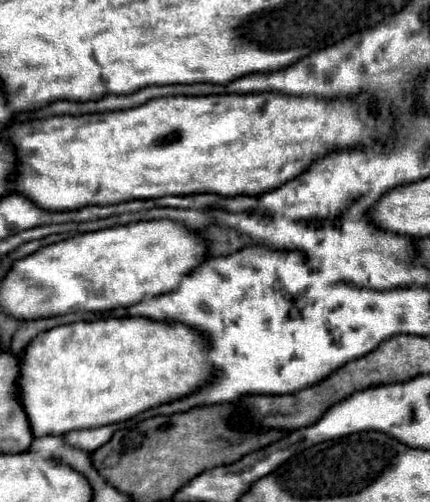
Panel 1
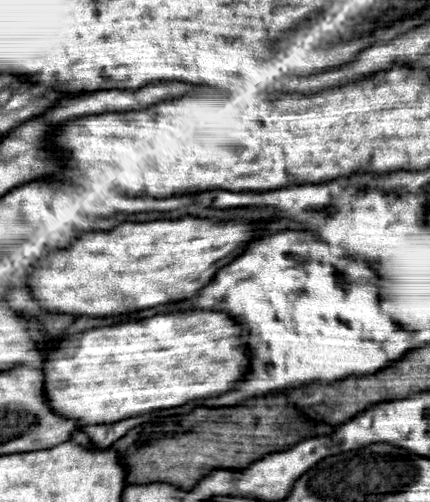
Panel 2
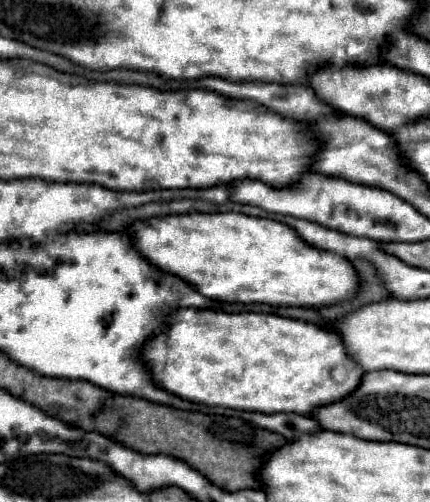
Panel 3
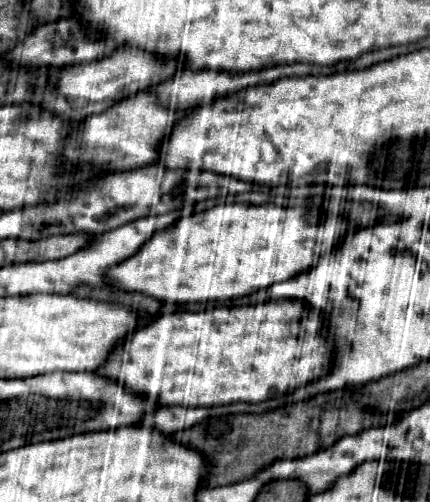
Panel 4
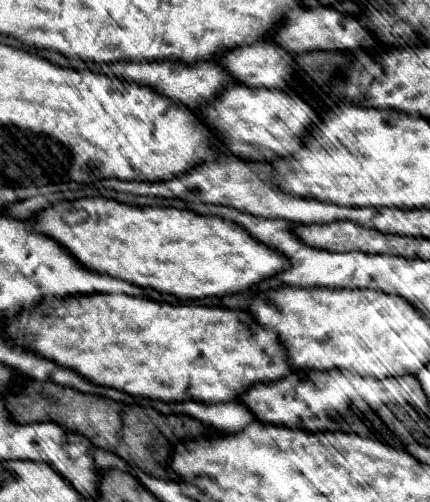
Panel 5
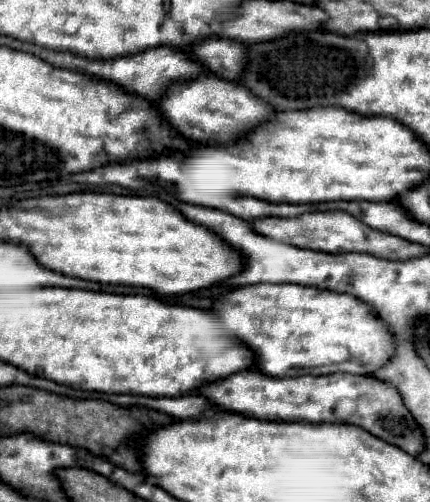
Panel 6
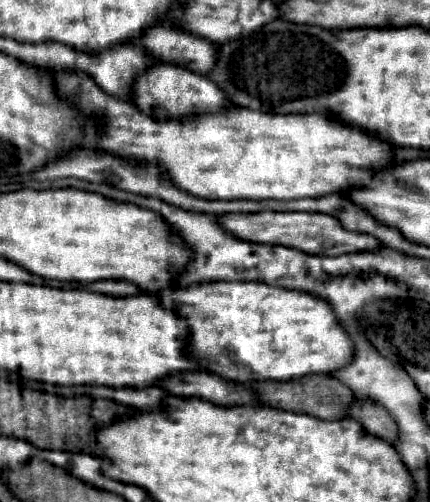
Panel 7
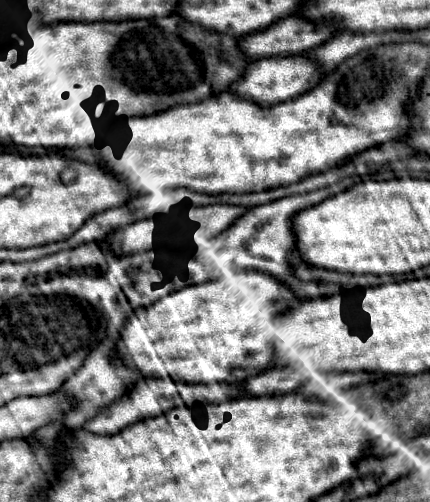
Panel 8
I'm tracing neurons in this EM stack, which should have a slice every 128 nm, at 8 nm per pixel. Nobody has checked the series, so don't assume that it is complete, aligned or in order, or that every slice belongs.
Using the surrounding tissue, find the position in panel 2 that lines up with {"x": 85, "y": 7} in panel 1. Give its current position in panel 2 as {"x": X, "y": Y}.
{"x": 92, "y": 10}

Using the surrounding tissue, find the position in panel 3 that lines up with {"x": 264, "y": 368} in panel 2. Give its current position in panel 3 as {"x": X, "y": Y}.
{"x": 170, "y": 376}

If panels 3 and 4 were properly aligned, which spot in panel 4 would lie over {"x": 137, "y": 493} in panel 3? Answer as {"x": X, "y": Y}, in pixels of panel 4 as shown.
{"x": 292, "y": 493}

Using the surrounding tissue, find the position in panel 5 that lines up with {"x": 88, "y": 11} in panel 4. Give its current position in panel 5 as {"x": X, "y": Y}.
{"x": 347, "y": 14}

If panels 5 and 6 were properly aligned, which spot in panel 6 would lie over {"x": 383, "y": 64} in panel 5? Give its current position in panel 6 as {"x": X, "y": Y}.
{"x": 376, "y": 62}

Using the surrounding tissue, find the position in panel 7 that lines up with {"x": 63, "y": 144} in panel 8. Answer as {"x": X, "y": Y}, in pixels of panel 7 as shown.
{"x": 370, "y": 140}

